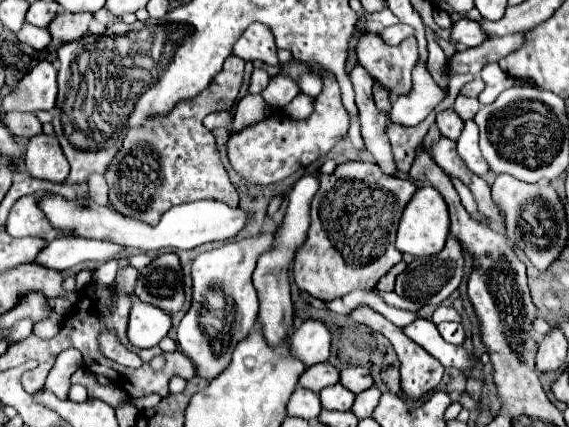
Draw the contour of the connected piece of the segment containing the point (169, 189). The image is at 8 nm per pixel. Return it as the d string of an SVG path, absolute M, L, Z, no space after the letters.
M231 55L221 73L199 97L195 97L195 101L183 101L167 117L153 119L145 127L127 131L123 147L105 175L109 201L115 211L145 223L157 223L173 205L191 201L215 199L237 207L237 191L219 159L215 137L203 127L203 119L215 111L227 111L237 103L243 69L245 61Z

